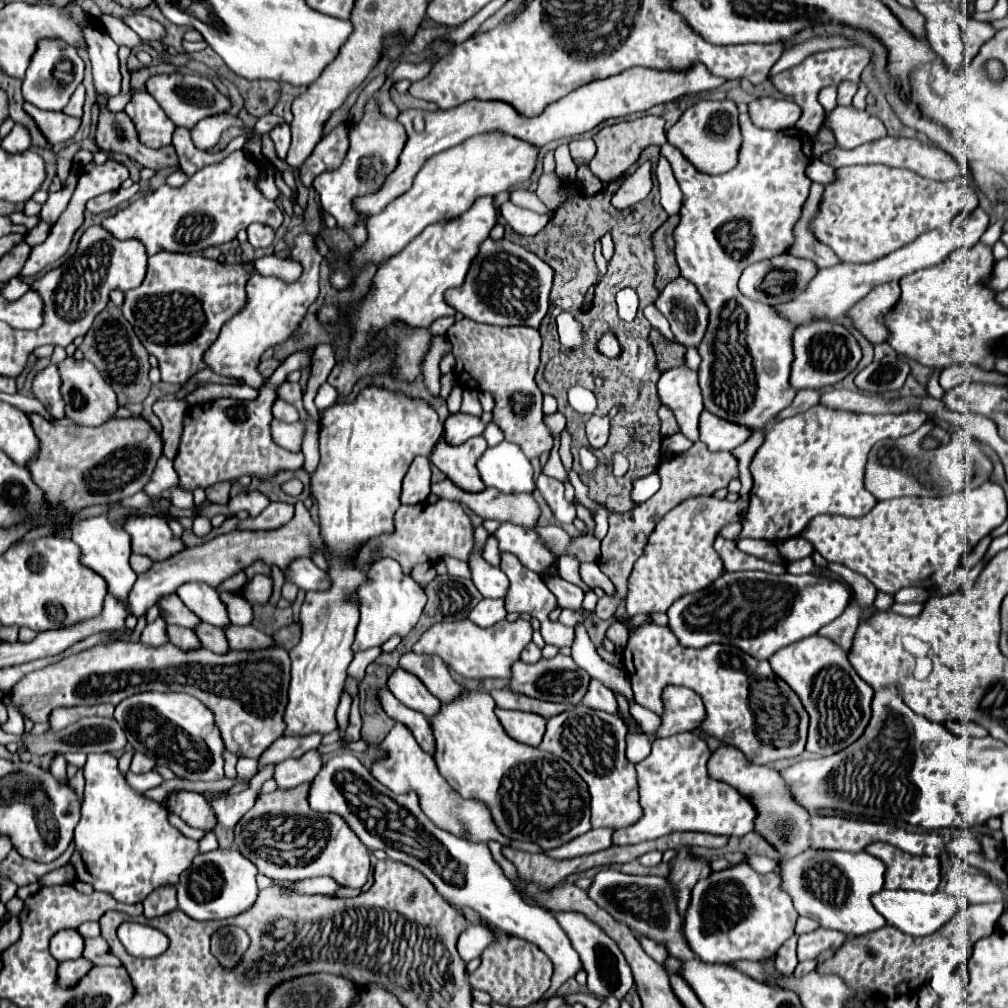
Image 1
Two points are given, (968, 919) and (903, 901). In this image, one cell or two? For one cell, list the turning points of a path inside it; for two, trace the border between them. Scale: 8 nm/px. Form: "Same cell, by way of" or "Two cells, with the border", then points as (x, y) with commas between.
Two cells, with the border (925, 936), (937, 933), (937, 930), (940, 930), (955, 914), (958, 914), (958, 911), (966, 910), (969, 904)

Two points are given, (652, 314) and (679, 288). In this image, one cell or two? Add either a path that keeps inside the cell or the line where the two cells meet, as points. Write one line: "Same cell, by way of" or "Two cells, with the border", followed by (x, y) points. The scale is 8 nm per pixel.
Two cells, with the border (654, 304), (657, 310), (669, 321), (670, 329), (676, 338), (676, 343)

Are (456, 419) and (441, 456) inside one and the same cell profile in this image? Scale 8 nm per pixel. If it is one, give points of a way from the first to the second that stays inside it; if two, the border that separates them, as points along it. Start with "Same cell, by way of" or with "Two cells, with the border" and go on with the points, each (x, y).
Two cells, with the border (443, 438), (445, 442), (458, 446), (462, 443), (467, 442), (467, 440), (470, 440), (471, 438), (476, 438), (477, 436), (483, 435)

